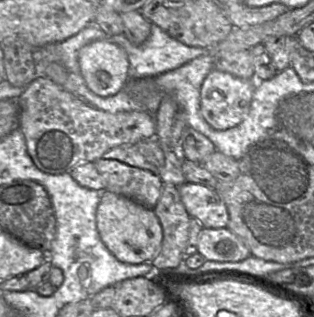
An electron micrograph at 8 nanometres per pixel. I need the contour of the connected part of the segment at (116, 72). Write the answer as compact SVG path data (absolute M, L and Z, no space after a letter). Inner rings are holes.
M96 40L83 46L78 62L87 87L102 97L117 94L130 79L126 51L107 40Z

